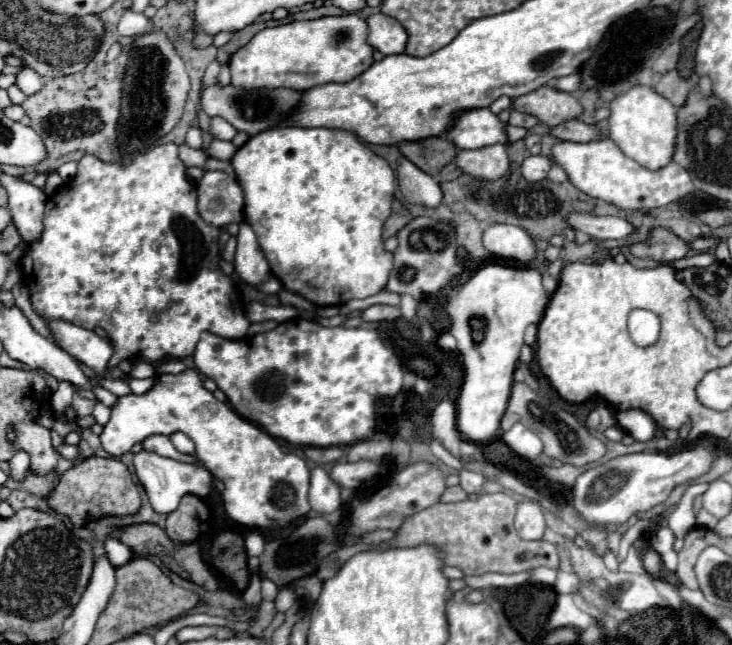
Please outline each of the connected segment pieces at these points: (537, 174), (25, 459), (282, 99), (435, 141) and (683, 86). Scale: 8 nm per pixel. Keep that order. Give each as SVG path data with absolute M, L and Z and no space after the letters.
M543 154L529 156L529 158L525 158L523 164L521 164L521 174L525 176L525 180L537 182L537 180L547 178L547 172L549 172L551 164L553 164L553 162L549 160L549 156L543 156Z
M19 450L11 460L9 460L9 466L11 466L11 478L15 482L23 482L27 472L29 472L29 454Z
M211 62L201 78L201 108L207 116L215 118L223 118L227 120L233 128L237 128L239 132L245 132L249 136L255 136L259 132L277 128L279 124L283 124L285 120L289 120L303 98L301 90L289 90L289 88L275 88L275 90L267 90L267 88L259 88L259 90L241 90L235 86L221 86L219 84L219 72L221 72L221 64L219 62Z
M433 136L417 142L399 142L397 148L405 158L409 158L415 166L431 176L439 174L441 168L449 164L457 154L455 144L445 136Z
M671 70L667 74L663 74L659 78L659 82L655 84L655 90L665 96L673 106L681 106L685 102L685 96L689 94L689 88L695 84L695 78L689 78L689 80L683 80L679 76L679 72Z

